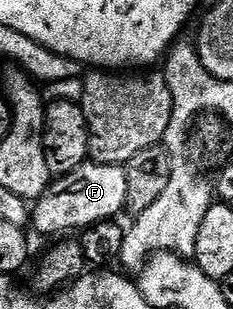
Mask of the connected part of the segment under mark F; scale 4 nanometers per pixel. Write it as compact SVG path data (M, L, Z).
M83 161L69 173L56 177L30 211L34 233L63 236L66 230L82 232L98 222L115 220L124 213L126 172L123 166L106 166L100 162Z

